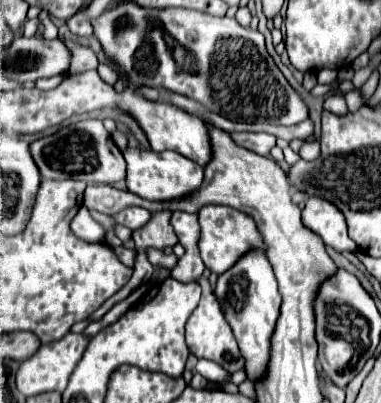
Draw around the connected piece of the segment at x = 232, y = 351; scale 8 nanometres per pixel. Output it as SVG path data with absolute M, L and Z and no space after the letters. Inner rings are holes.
M200 279L200 285L202 285L200 305L196 307L196 311L192 313L192 317L186 323L186 345L188 345L190 353L196 355L196 357L216 361L218 365L222 365L230 373L234 373L238 369L244 369L244 357L240 355L238 343L236 343L234 335L232 335L232 329L228 327L228 321L224 319L222 307L220 307L220 303L218 303L218 299L214 295L212 285L206 279Z

